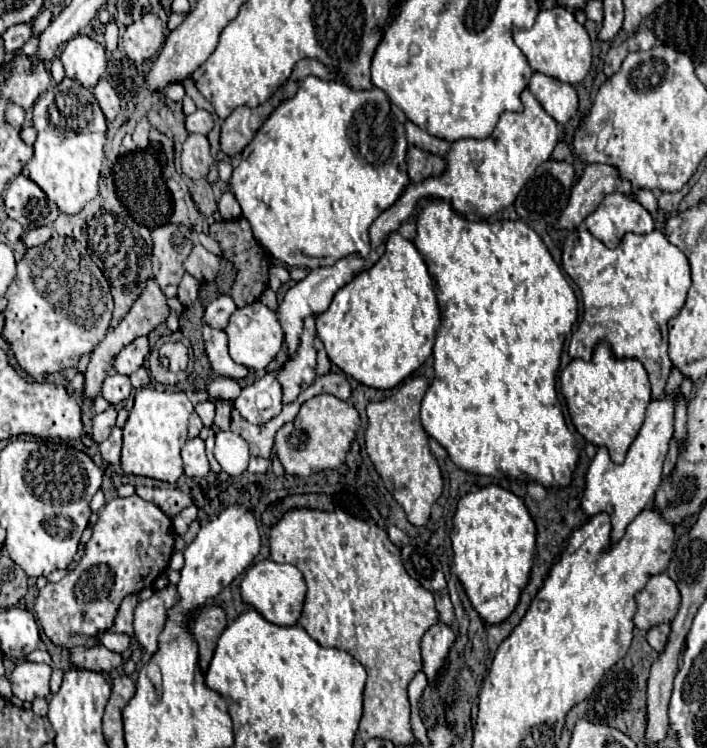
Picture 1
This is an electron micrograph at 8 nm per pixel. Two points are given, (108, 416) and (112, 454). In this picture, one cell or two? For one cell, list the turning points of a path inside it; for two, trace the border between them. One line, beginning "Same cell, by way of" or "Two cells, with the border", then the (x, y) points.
Two cells, with the border (99, 445), (104, 440), (106, 440), (108, 436), (110, 436), (110, 434), (112, 433), (112, 428), (115, 428), (115, 425), (117, 425)

